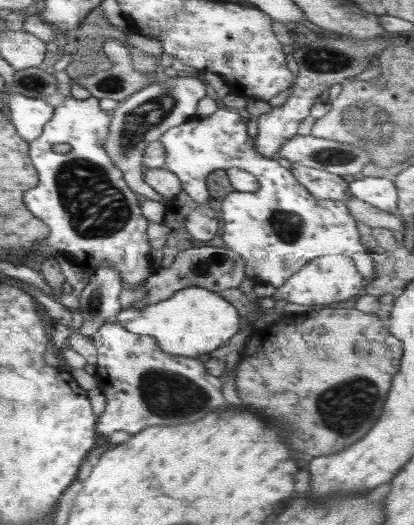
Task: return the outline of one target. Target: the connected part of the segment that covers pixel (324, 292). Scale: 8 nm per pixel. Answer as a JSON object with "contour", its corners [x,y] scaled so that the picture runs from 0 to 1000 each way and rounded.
{"contour":[[[787,486],[761,491],[734,505],[715,522],[657,560],[662,571],[686,570],[720,579],[802,579],[850,570],[870,556],[879,537],[874,524],[860,512],[855,497],[831,486]]]}

